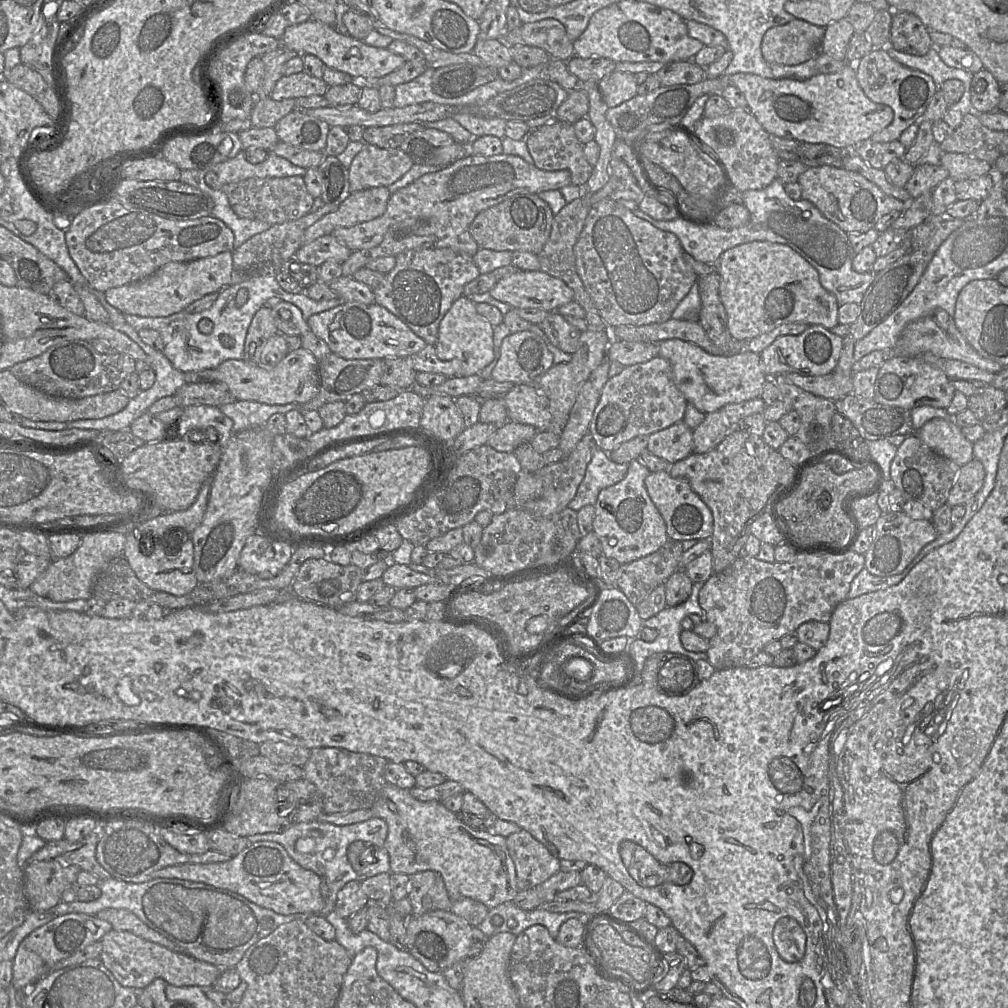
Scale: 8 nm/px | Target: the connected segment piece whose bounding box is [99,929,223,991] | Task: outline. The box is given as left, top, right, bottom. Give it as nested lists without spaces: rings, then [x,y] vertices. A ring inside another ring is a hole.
[[[112,929],[100,940],[102,951],[99,959],[124,987],[137,991],[148,986],[156,978],[162,978],[175,986],[213,987],[223,969],[199,960],[181,951],[172,951],[160,944],[145,940],[132,932]]]

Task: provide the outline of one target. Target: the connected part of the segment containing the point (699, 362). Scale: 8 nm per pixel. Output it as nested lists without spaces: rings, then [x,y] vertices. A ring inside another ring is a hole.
[[[667,339],[658,343],[658,355],[671,364],[673,381],[687,400],[704,414],[721,411],[728,404],[735,404],[761,397],[764,384],[770,379],[763,371],[760,354],[744,349],[734,355],[713,355],[692,342]]]

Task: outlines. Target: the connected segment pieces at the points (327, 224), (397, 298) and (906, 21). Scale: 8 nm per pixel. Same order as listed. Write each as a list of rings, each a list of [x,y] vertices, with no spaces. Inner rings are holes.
[[[374,187],[351,193],[334,212],[310,226],[302,237],[302,245],[330,235],[335,229],[348,228],[380,217],[391,197],[387,187]]]
[[[428,248],[401,252],[395,267],[375,289],[375,303],[385,307],[402,320],[427,344],[435,345],[438,329],[452,304],[463,296],[465,285],[480,276],[473,256],[451,248]]]
[[[894,11],[891,23],[890,44],[896,50],[915,56],[924,56],[934,46],[930,29],[916,15]]]

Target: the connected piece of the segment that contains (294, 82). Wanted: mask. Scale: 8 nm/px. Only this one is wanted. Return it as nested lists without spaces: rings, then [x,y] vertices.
[[[304,71],[283,75],[275,84],[270,97],[275,101],[282,99],[298,99],[312,95],[324,96],[328,85],[320,78],[306,74]]]

